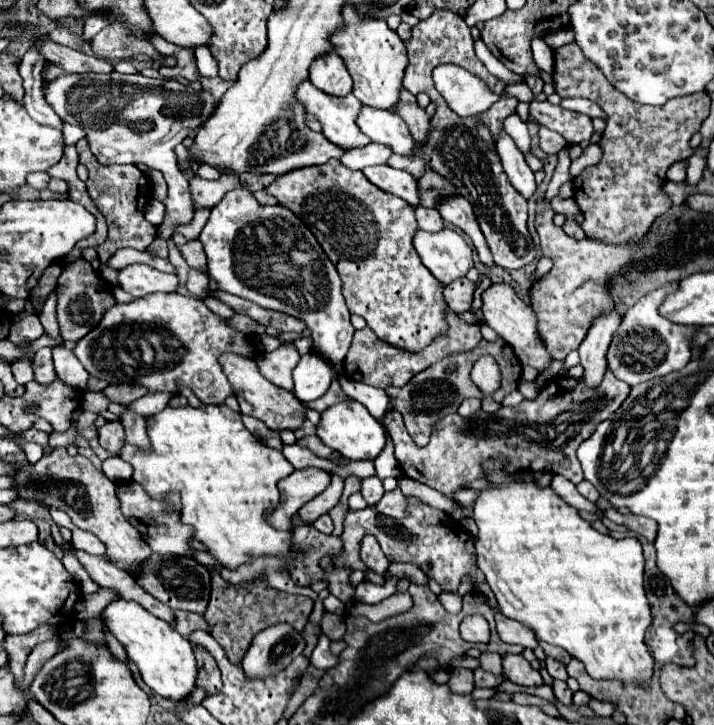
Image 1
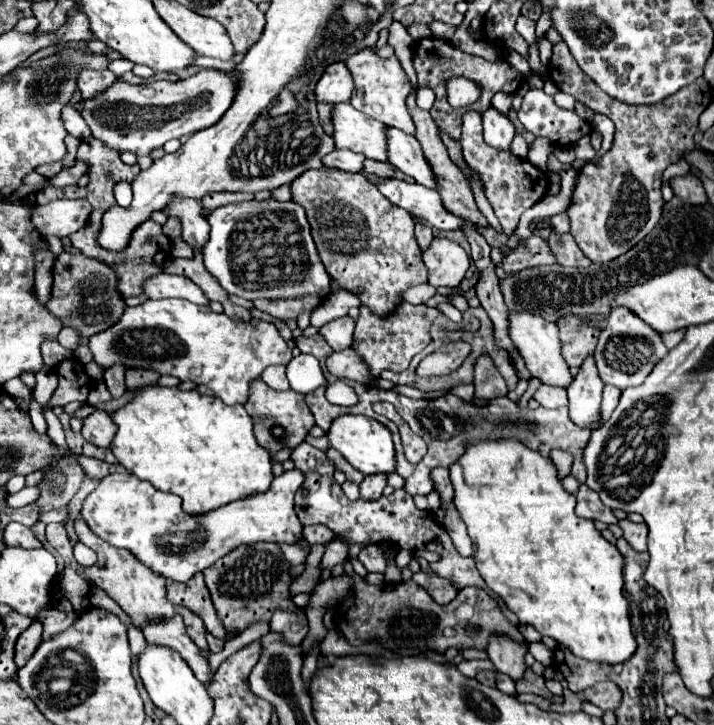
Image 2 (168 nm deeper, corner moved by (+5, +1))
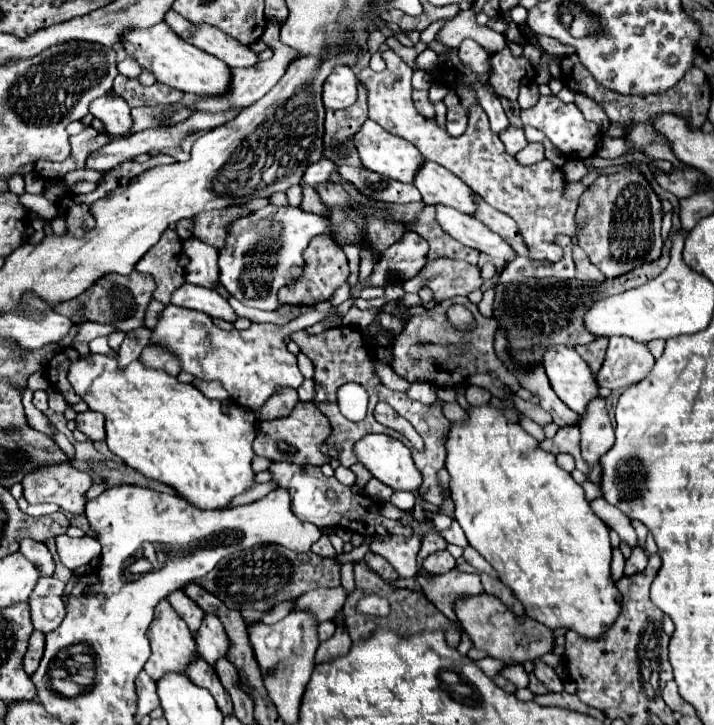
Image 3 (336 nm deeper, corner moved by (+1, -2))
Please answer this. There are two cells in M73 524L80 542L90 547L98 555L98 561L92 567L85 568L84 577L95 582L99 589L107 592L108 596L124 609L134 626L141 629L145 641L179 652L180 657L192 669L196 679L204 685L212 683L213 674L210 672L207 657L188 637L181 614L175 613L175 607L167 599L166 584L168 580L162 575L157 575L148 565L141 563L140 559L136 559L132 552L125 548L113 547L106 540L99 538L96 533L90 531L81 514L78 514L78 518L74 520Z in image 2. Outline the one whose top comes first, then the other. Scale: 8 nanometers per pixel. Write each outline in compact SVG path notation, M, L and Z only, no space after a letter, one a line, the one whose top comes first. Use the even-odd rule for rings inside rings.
M78 514L78 518L74 520L73 524L80 542L90 547L98 555L98 561L92 567L85 568L84 577L91 579L99 589L107 592L108 596L124 609L136 628L141 629L141 624L147 619L167 619L175 613L175 607L167 599L166 584L168 580L164 576L157 575L127 549L113 547L106 540L99 538L96 533L90 531L81 514Z
M174 613L161 620L147 619L141 624L141 632L145 641L179 652L180 657L192 669L194 677L204 685L212 683L213 674L208 659L188 637L181 614Z

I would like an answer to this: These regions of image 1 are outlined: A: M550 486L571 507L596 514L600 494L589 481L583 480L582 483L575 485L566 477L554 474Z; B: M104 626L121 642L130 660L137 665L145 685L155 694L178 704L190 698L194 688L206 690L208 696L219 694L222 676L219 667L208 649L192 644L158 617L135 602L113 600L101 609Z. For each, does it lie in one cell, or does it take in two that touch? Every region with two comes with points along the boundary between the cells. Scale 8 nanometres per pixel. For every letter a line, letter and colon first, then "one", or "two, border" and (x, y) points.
A: two, border (576, 485), (576, 489), (596, 506)
B: two, border (192, 644), (191, 650), (196, 660), (197, 668), (196, 685)

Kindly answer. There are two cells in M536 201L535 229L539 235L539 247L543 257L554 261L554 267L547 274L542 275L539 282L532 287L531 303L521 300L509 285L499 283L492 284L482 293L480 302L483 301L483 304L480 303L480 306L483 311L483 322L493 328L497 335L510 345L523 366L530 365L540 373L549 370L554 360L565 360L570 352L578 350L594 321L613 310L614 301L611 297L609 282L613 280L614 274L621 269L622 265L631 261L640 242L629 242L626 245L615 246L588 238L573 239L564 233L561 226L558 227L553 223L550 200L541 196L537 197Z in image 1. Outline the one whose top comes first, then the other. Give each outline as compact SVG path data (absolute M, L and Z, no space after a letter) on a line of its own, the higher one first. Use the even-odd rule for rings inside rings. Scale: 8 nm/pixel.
M541 196L537 197L536 201L535 229L537 229L539 235L539 247L543 257L554 261L554 267L547 274L542 275L539 282L532 287L531 305L534 313L537 314L541 340L544 341L546 348L552 354L553 360L565 360L570 352L578 350L594 321L601 315L606 315L613 310L614 301L611 297L609 282L613 280L614 274L621 269L622 265L631 261L632 255L638 249L640 242L629 242L626 245L615 246L588 238L573 239L564 233L561 226L558 227L553 223L553 210L550 200Z
M505 283L492 284L484 293L482 293L480 303L484 323L493 328L500 338L503 338L510 345L519 362L523 366L530 365L539 373L549 370L554 362L552 354L546 348L541 340L540 331L538 331L538 318L530 302L521 300L515 290Z

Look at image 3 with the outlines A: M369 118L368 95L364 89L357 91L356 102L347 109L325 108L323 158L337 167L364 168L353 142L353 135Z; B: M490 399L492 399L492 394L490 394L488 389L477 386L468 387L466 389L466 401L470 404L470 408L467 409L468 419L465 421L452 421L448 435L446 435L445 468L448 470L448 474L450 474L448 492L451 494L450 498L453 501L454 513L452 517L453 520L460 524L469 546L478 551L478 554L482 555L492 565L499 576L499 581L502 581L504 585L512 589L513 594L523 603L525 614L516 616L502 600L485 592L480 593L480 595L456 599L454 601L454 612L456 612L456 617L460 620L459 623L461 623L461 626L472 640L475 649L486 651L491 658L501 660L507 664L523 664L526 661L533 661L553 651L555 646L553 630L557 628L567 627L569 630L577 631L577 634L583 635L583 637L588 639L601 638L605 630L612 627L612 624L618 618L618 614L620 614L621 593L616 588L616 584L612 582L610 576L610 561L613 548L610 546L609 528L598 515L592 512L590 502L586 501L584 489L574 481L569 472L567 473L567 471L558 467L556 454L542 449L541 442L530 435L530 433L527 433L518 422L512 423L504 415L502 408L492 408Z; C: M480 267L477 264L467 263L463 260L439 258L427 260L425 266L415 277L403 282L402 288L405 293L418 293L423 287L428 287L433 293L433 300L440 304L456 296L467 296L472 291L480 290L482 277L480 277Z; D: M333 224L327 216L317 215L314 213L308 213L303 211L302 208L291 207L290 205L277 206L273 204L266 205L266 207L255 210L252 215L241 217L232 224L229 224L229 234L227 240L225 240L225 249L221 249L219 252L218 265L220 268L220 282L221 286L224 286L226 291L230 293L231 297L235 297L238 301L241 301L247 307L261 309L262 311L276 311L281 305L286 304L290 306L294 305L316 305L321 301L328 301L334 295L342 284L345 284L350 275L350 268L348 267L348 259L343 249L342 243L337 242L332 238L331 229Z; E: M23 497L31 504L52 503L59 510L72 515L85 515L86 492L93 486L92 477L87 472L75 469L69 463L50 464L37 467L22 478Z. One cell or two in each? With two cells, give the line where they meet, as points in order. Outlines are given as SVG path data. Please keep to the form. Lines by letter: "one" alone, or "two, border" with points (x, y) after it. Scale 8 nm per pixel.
A: one
B: two, border (525, 614), (527, 613), (552, 630)
C: one
D: two, border (330, 232), (316, 234), (309, 241), (302, 253), (303, 269), (276, 295), (282, 304)
E: one

